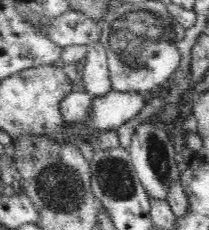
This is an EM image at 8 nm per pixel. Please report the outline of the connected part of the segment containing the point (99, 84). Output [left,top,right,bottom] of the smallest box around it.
[80,42,115,98]

